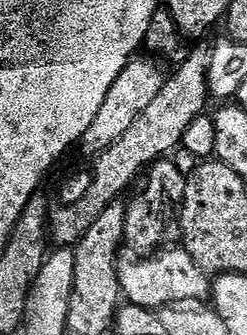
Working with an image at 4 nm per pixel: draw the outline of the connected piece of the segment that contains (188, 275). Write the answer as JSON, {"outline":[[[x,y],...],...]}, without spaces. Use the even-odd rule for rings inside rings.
{"outline":[[[163,248],[149,256],[142,256],[139,262],[118,263],[119,284],[125,301],[131,307],[142,306],[146,310],[157,311],[164,306],[175,304],[198,304],[209,299],[212,294],[212,278],[192,260],[185,248],[170,250]]]}

